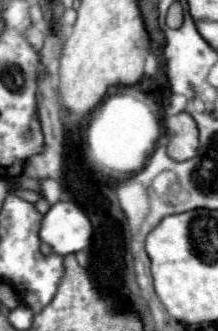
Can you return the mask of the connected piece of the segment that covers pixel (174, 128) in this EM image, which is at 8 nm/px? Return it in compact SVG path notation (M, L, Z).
M186 112L168 116L168 156L174 160L190 160L198 150L198 126Z

